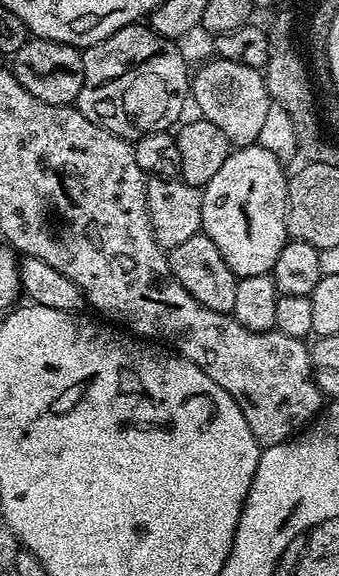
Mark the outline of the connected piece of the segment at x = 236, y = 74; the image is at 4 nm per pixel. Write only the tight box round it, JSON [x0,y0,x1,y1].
[192,58,272,146]

